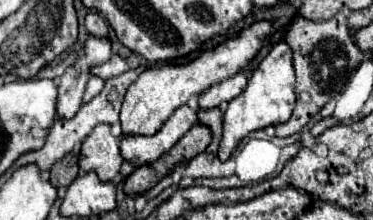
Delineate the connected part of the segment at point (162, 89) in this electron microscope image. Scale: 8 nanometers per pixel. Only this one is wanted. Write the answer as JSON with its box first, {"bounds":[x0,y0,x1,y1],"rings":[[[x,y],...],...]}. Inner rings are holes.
{"bounds":[120,21,270,135],"rings":[[[260,21],[244,29],[238,37],[224,41],[212,51],[200,53],[194,61],[188,65],[162,65],[162,67],[150,67],[146,69],[126,91],[122,111],[120,111],[120,123],[122,123],[122,135],[154,135],[162,123],[178,109],[182,103],[188,103],[192,95],[202,95],[206,87],[212,87],[214,83],[220,83],[222,79],[230,79],[238,71],[242,71],[250,59],[260,51],[264,37],[270,33],[270,23]]]}

